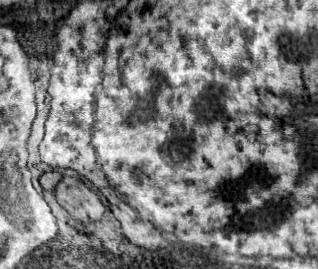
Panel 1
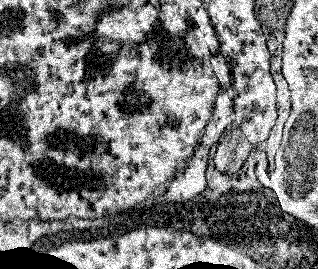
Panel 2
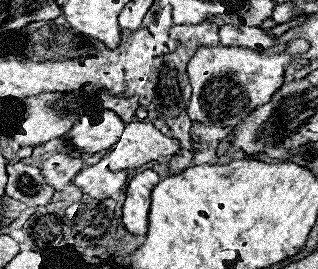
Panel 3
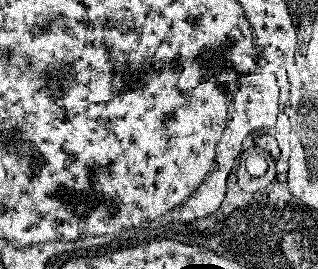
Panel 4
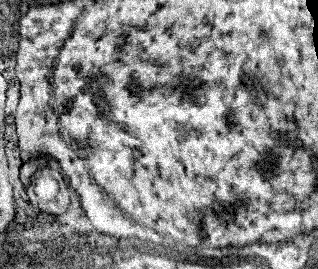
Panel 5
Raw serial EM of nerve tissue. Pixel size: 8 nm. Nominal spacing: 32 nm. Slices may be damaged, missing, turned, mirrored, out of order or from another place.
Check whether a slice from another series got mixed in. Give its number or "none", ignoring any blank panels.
3

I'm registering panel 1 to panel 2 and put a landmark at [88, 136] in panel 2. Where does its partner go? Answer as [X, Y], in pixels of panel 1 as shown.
[233, 181]

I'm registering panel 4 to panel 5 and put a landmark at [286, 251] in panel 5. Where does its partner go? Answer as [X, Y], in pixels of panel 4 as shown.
[23, 255]

